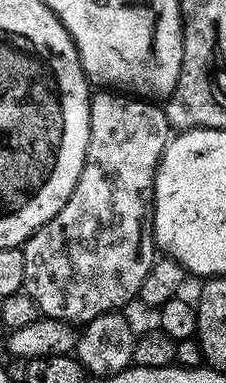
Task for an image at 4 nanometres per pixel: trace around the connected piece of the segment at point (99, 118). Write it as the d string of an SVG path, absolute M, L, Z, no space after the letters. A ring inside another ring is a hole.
M123 92L92 93L89 144L87 145L85 164L77 176L77 184L73 188L69 200L65 200L61 212L57 212L57 216L53 216L53 220L45 223L40 230L34 230L21 247L25 256L23 290L29 296L33 296L42 317L56 318L72 324L86 324L102 314L114 314L122 311L127 308L123 306L129 305L131 301L134 303L138 299L141 284L145 284L145 276L149 276L149 268L153 268L157 257L155 244L155 173L160 160L163 158L163 153L167 150L167 143L171 141L172 137L173 131L167 119L167 111L162 105L146 98L128 96Z

